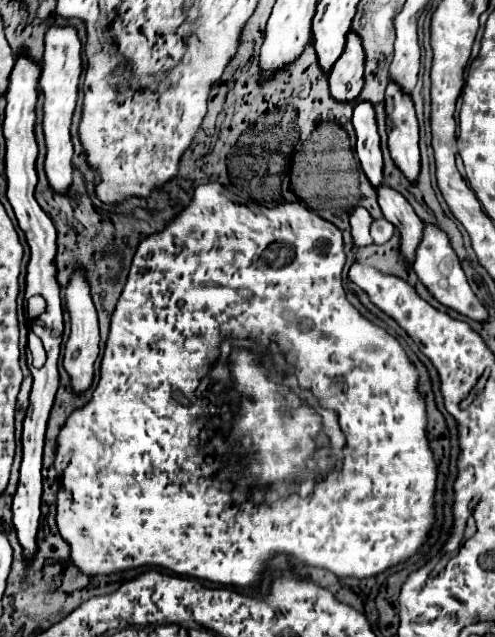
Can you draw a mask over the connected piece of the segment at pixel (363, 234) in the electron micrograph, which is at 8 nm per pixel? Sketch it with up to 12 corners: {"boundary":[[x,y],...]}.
{"boundary":[[364,207],[350,215],[358,247],[370,245],[372,215]]}

